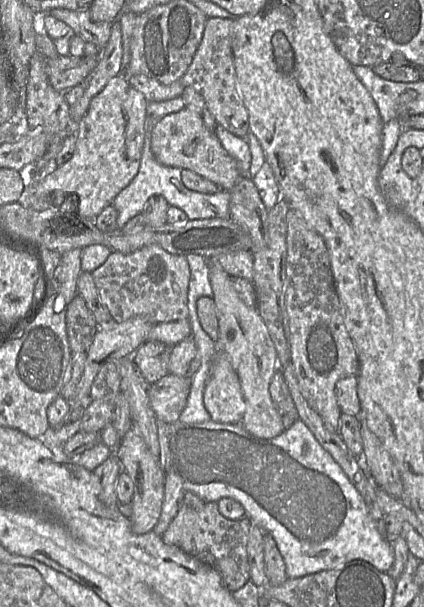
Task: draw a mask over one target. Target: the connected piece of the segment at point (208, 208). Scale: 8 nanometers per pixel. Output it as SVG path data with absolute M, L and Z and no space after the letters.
M147 115L144 146L138 172L130 184L118 193L111 204L118 211L117 229L122 229L131 218L141 213L146 201L154 195L163 196L170 206L175 206L183 210L190 220L229 218L229 191L220 190L214 194L206 194L189 190L182 182L182 169L162 165L155 159L151 150L151 135L157 121L159 120Z

